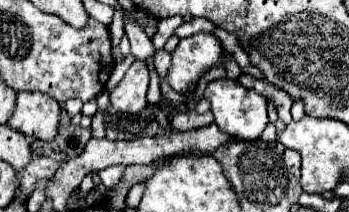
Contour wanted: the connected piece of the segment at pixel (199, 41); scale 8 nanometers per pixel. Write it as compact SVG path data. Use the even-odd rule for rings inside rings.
M202 31L180 39L178 47L172 51L168 83L174 91L184 93L190 83L200 81L200 77L218 61L224 61L230 79L238 79L242 75L242 69L234 59L222 57L222 43L216 35Z

